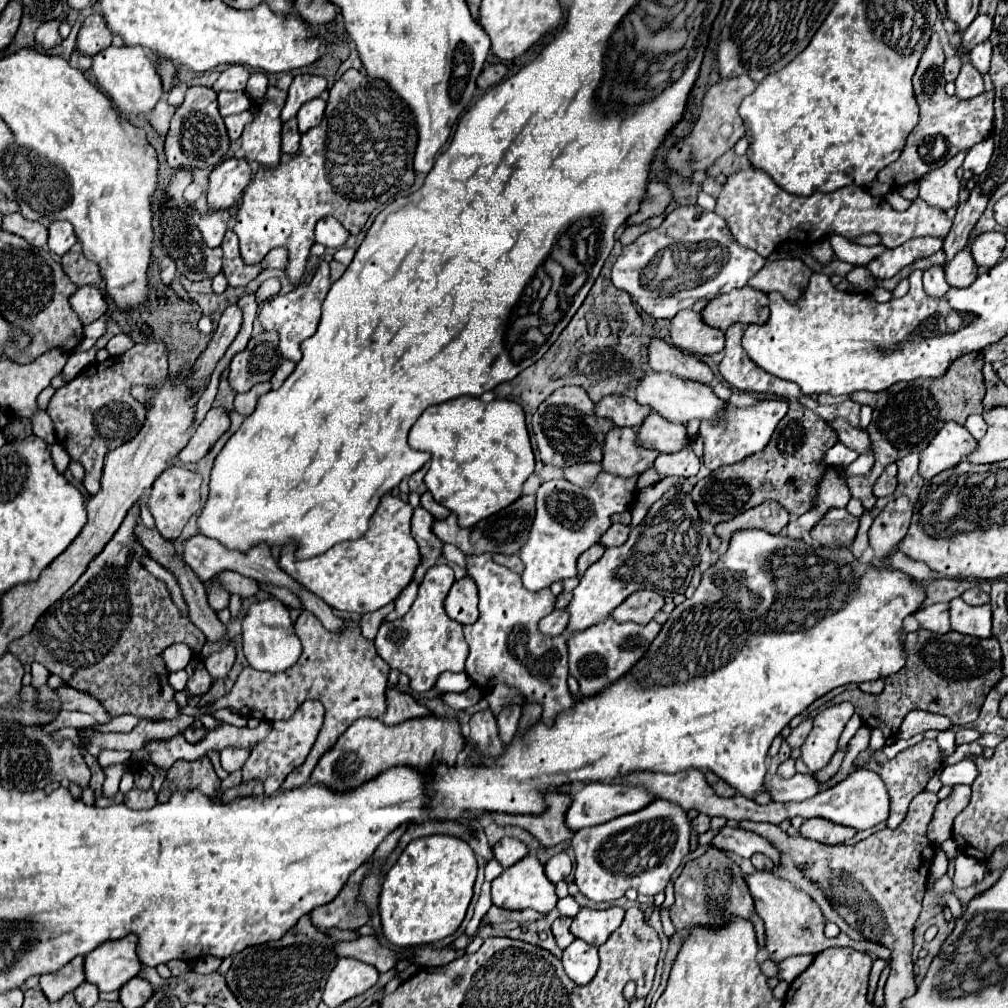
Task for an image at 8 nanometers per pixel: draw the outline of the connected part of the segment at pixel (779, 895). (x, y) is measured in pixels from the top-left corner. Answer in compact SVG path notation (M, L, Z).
M757 871L753 875L743 875L745 883L749 885L749 893L755 901L755 911L765 923L765 935L767 935L767 951L771 961L783 961L791 955L805 955L805 953L819 953L827 947L850 947L857 951L871 951L879 958L890 961L891 951L879 943L867 940L854 941L845 933L841 933L835 939L829 939L824 935L825 918L817 903L801 889L793 887L789 881L777 877L769 871Z

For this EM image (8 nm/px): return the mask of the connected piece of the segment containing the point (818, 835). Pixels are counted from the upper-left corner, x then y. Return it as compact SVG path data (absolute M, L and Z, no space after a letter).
M807 819L801 829L799 829L801 837L805 839L811 839L811 841L819 841L819 843L825 843L825 845L837 845L837 843L843 843L847 839L851 839L857 831L851 829L851 827L843 827L843 825L835 825L827 819Z

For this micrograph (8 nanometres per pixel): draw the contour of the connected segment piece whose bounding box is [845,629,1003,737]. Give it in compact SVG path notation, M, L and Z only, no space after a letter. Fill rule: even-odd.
M921 629L905 635L905 651L907 665L885 679L885 689L879 695L867 695L859 689L849 689L845 693L865 725L869 729L881 729L885 737L893 737L903 717L913 709L945 715L955 725L965 727L979 717L987 693L1003 679L1001 647L993 637L977 639L955 631L935 635Z

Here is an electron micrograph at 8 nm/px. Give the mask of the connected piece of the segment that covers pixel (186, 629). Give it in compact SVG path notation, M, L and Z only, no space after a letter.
M139 505L129 509L113 539L89 563L83 577L39 617L33 631L9 643L9 653L13 653L23 665L37 661L51 675L59 675L69 687L93 695L111 717L129 713L141 719L165 721L175 719L179 715L179 707L173 701L175 689L167 681L169 673L165 669L161 653L173 643L187 643L193 651L201 651L205 635L195 625L191 625L191 621L177 609L167 585L141 567L139 559L145 555L145 549L141 549L141 545L133 537L137 519Z

